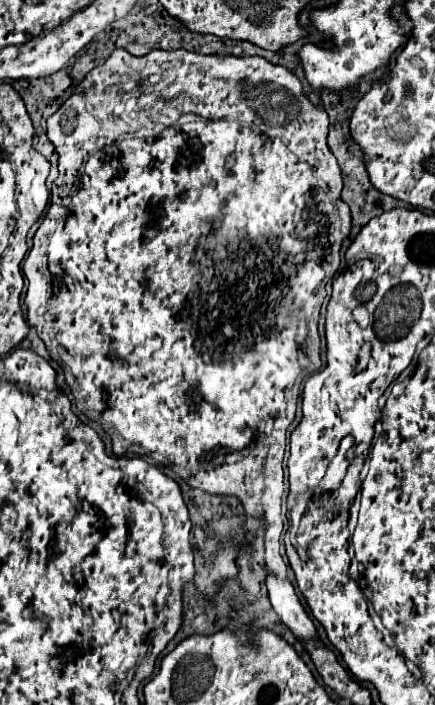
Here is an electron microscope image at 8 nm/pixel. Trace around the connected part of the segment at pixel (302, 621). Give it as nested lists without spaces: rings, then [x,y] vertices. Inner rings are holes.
[[[268,572],[266,586],[268,586],[268,594],[270,594],[274,612],[292,630],[292,634],[298,640],[318,640],[318,632],[316,632],[310,616],[302,608],[292,584],[288,580],[286,582],[278,580],[272,576],[272,572]]]

